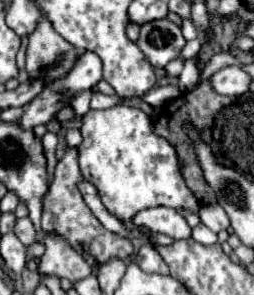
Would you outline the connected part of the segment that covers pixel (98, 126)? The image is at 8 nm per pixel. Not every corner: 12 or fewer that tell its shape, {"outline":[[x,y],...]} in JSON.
{"outline":[[141,109],[83,117],[81,173],[117,219],[199,213]]}

